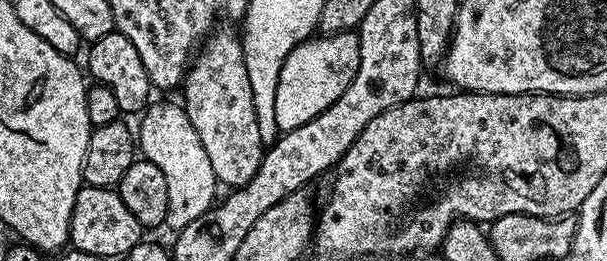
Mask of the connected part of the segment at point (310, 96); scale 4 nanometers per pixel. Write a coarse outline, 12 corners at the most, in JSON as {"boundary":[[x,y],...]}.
{"boundary":[[358,32],[312,35],[281,67],[277,127],[321,115],[353,83]]}

